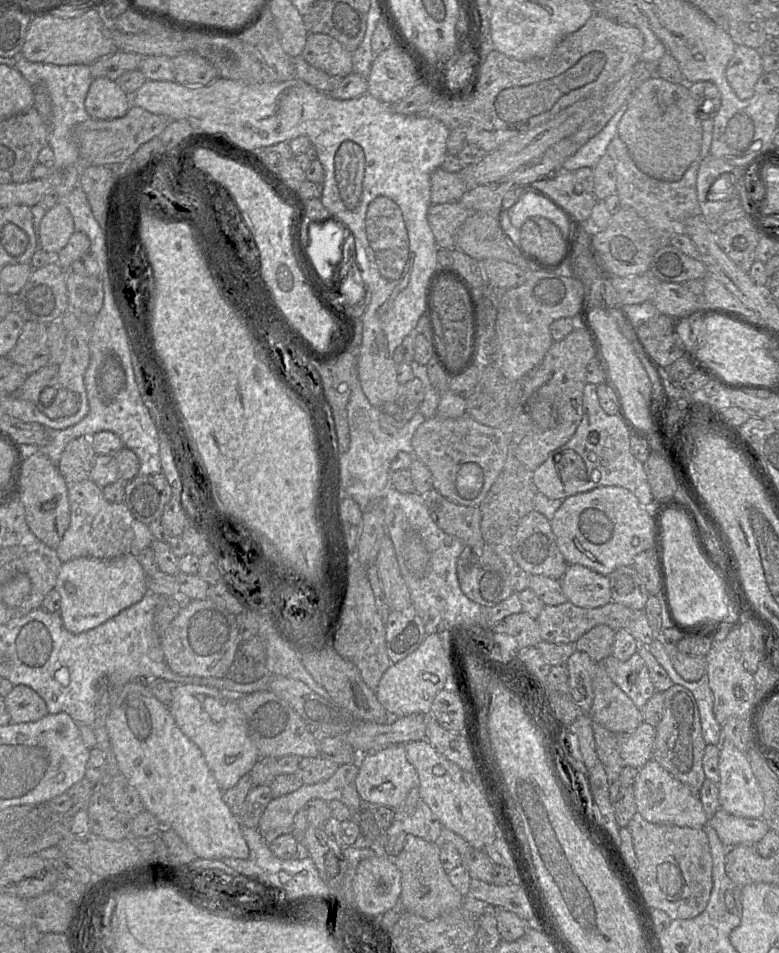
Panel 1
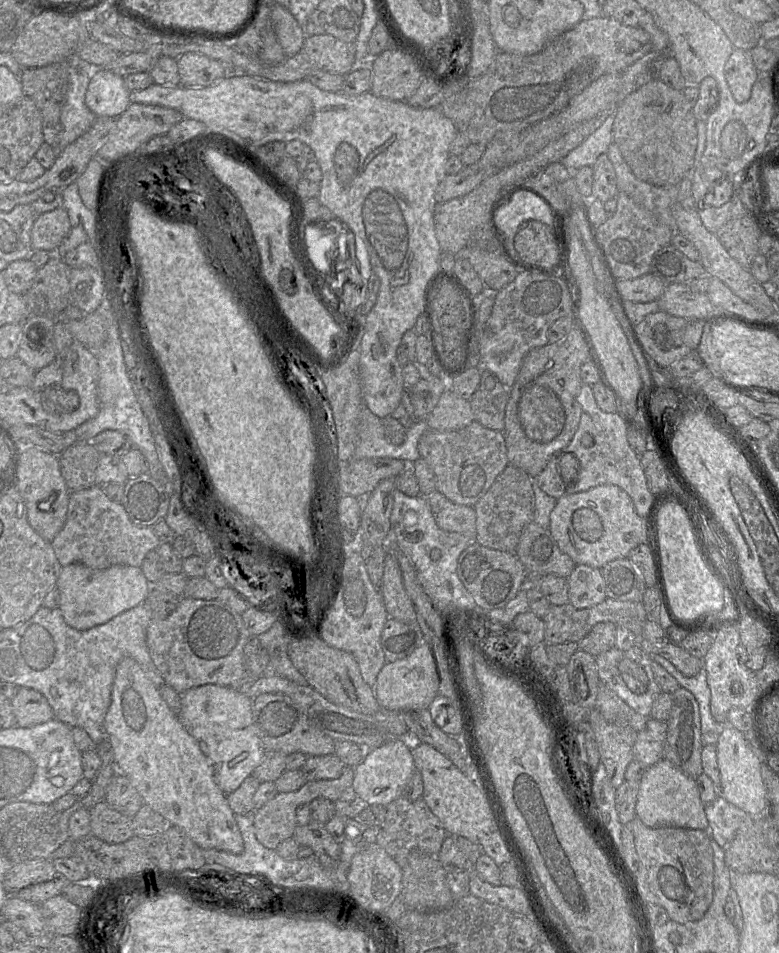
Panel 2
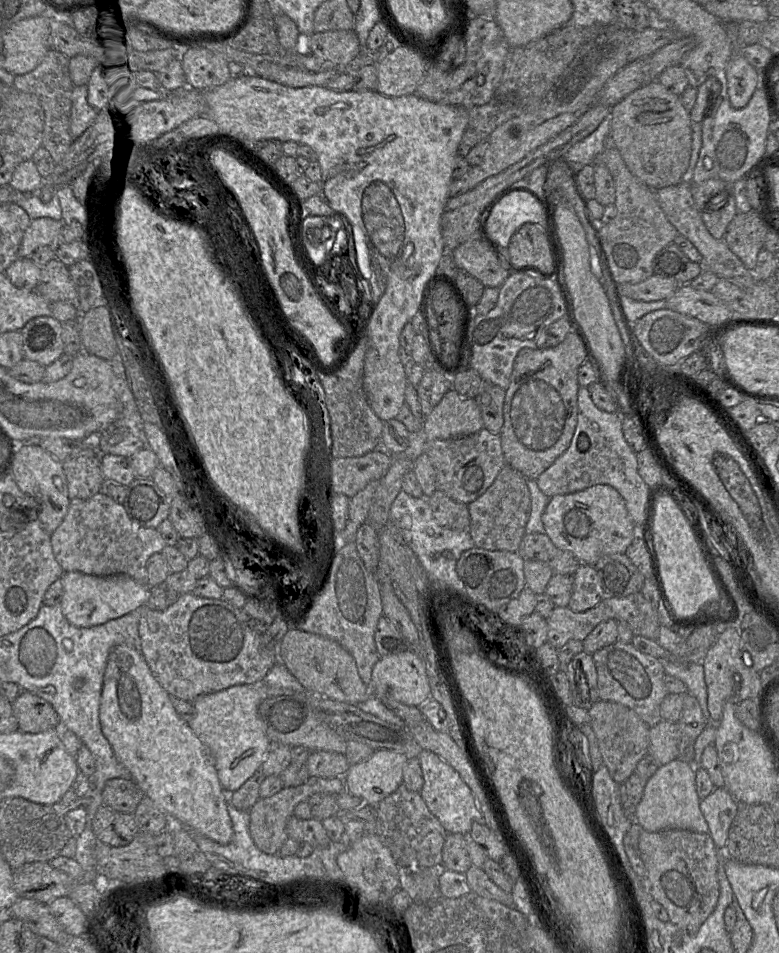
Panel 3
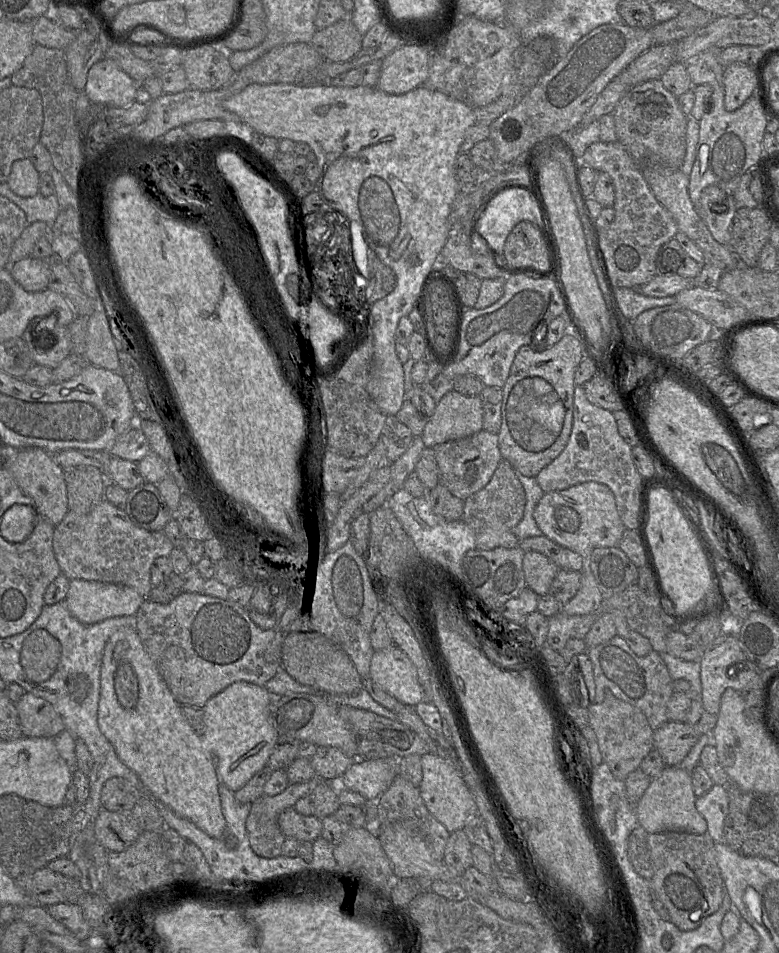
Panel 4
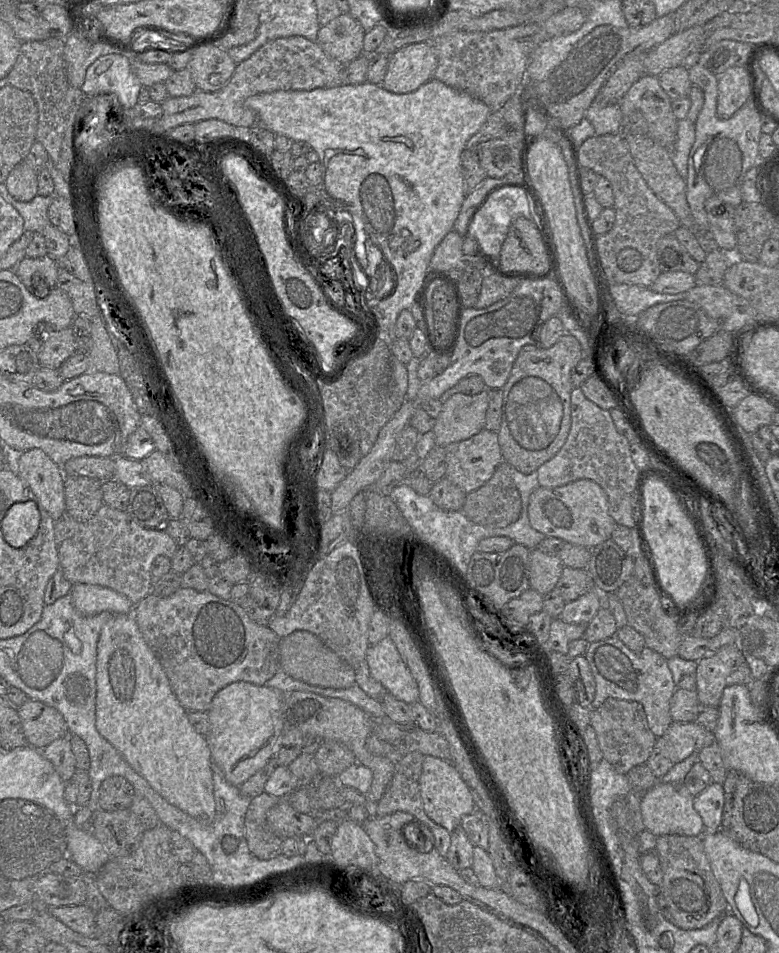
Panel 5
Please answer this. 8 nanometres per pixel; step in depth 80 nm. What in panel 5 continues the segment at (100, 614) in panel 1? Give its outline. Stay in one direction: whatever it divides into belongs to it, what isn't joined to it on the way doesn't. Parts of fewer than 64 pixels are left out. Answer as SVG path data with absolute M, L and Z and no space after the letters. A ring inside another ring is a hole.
M73 584L70 595L76 610L85 616L96 615L103 611L132 614L135 606L125 595L95 584Z

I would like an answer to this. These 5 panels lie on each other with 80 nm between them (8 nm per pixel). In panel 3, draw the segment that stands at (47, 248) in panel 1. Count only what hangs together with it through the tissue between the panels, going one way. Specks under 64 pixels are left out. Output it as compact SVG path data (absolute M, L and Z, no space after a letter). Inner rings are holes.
M38 218L30 222L24 233L18 251L19 258L30 258L31 254L43 246L51 246L60 234L64 222L51 218Z

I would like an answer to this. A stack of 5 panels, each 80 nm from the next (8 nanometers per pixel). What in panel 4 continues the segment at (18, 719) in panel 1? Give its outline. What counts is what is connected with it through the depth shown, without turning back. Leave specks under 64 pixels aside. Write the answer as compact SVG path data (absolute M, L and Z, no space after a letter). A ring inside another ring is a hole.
M26 692L15 706L23 736L54 738L66 729L60 714L43 698Z

